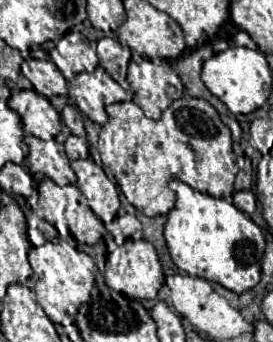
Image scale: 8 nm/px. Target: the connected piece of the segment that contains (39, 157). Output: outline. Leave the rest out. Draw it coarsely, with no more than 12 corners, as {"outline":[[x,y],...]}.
{"outline":[[26,135],[28,167],[60,187],[76,183],[62,143]]}

